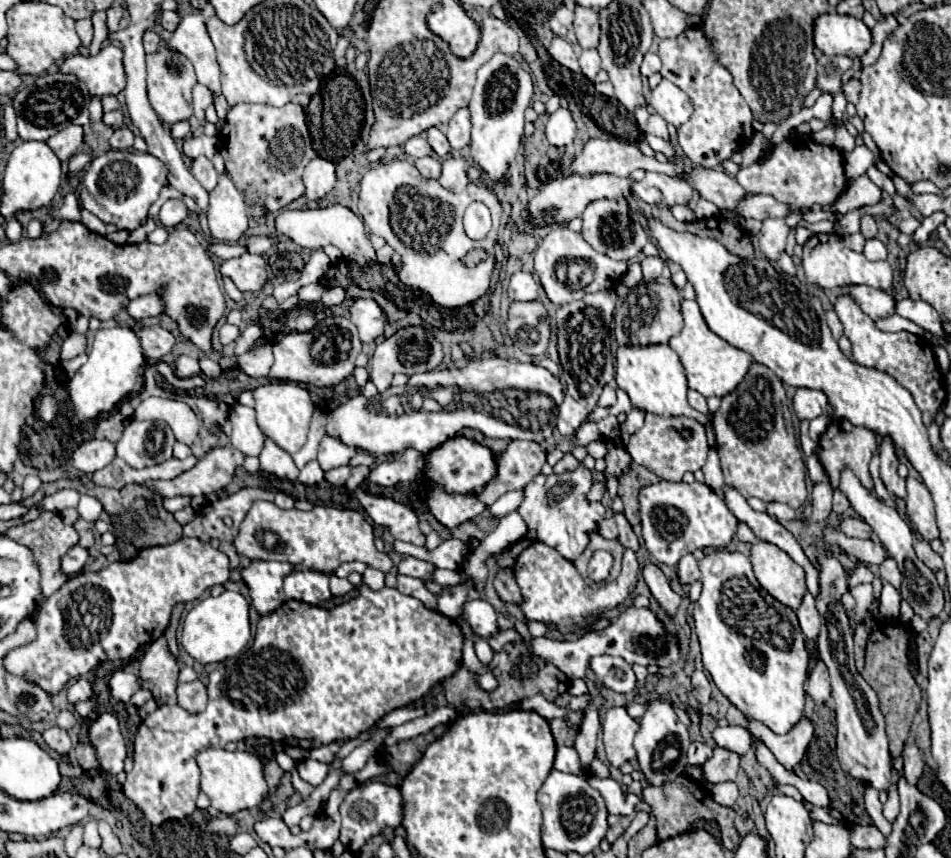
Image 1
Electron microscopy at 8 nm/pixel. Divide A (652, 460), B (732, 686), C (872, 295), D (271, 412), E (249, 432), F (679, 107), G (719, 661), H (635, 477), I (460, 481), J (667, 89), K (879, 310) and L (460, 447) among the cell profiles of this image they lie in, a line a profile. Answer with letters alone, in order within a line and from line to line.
A
B G
C K
D
E
F J
H
I L

